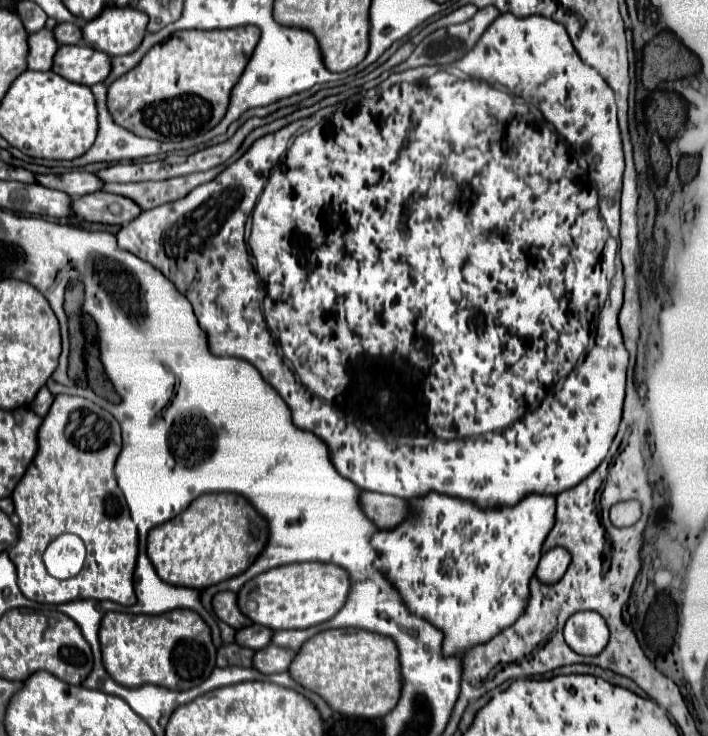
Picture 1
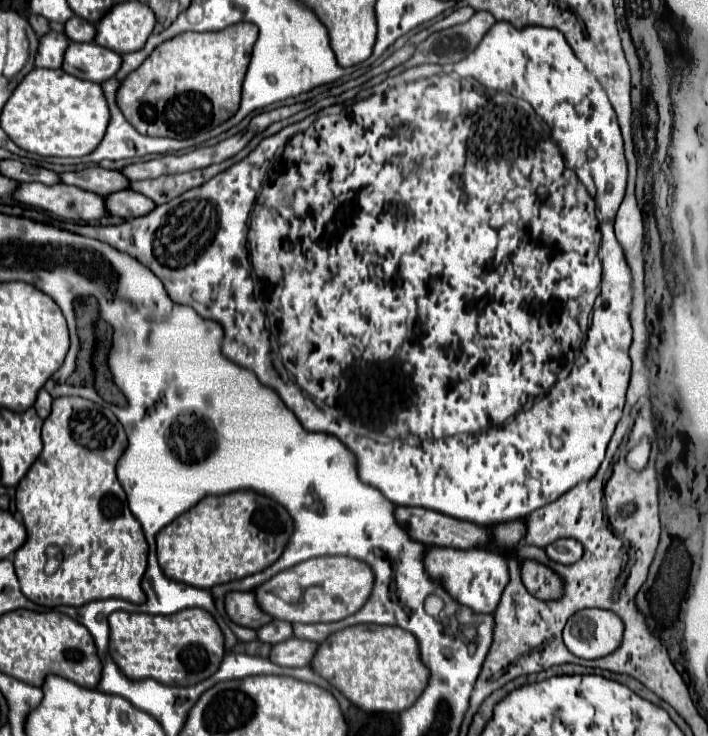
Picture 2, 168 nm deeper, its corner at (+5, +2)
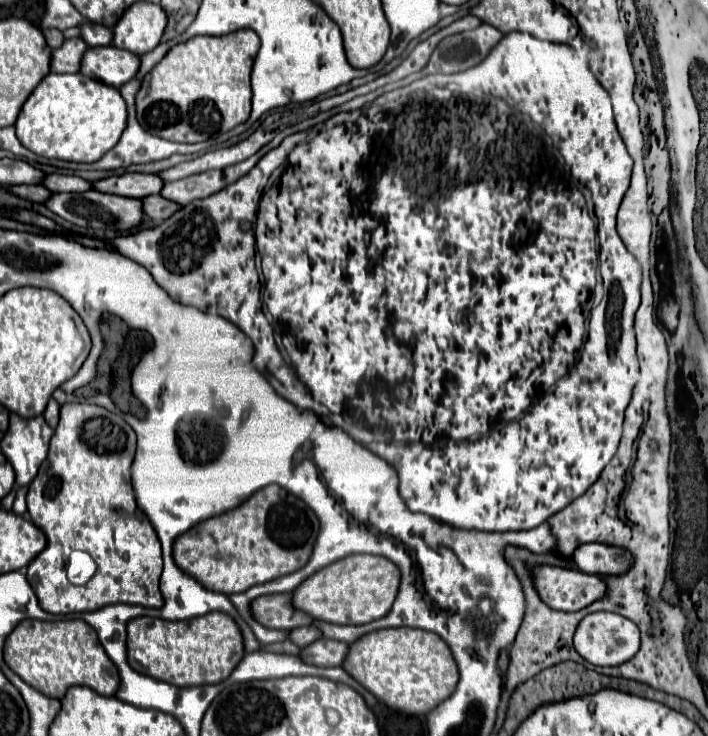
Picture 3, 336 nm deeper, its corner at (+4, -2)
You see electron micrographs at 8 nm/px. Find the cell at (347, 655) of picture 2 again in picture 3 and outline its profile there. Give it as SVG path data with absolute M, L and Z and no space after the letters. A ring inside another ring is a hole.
M386 628L370 632L350 644L348 658L342 666L382 702L406 714L428 714L452 696L460 678L458 664L448 644L438 634L418 628Z

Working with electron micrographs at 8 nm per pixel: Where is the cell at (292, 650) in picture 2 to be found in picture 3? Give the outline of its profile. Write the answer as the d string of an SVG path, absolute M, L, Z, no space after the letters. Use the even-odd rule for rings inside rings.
M320 638L312 646L306 646L302 650L302 658L304 662L314 664L314 666L342 666L342 662L346 660L348 648L350 644L346 642Z

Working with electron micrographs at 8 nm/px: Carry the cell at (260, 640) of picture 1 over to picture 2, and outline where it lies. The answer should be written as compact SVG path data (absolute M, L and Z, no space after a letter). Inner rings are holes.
M273 620L265 626L261 626L257 630L257 638L261 642L267 642L267 644L277 644L277 642L283 642L287 638L293 636L293 630L291 630L291 624L289 622L281 622L281 620Z

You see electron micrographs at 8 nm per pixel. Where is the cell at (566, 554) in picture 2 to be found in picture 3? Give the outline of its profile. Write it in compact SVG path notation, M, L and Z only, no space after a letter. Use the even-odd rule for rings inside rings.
M582 544L574 552L572 560L582 572L600 576L626 574L634 564L634 556L628 550L608 544Z

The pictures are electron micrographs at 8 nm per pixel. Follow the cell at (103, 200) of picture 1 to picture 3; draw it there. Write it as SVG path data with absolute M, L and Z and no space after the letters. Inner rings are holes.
M148 196L142 200L144 202L144 212L146 216L150 216L152 220L156 222L162 222L166 218L170 218L176 210L180 210L182 206L172 202L172 200L166 200L164 196Z

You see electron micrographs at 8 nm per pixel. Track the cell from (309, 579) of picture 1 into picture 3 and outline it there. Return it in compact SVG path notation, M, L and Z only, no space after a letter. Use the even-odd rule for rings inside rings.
M352 554L304 580L294 590L294 606L316 620L334 624L368 624L384 618L392 610L398 588L400 570L392 560L372 554Z

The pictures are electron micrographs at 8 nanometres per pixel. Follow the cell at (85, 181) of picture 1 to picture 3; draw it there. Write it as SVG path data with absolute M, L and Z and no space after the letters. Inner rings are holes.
M140 172L110 176L94 182L94 190L128 198L146 198L150 194L160 194L162 186L164 180L158 174L140 174Z

